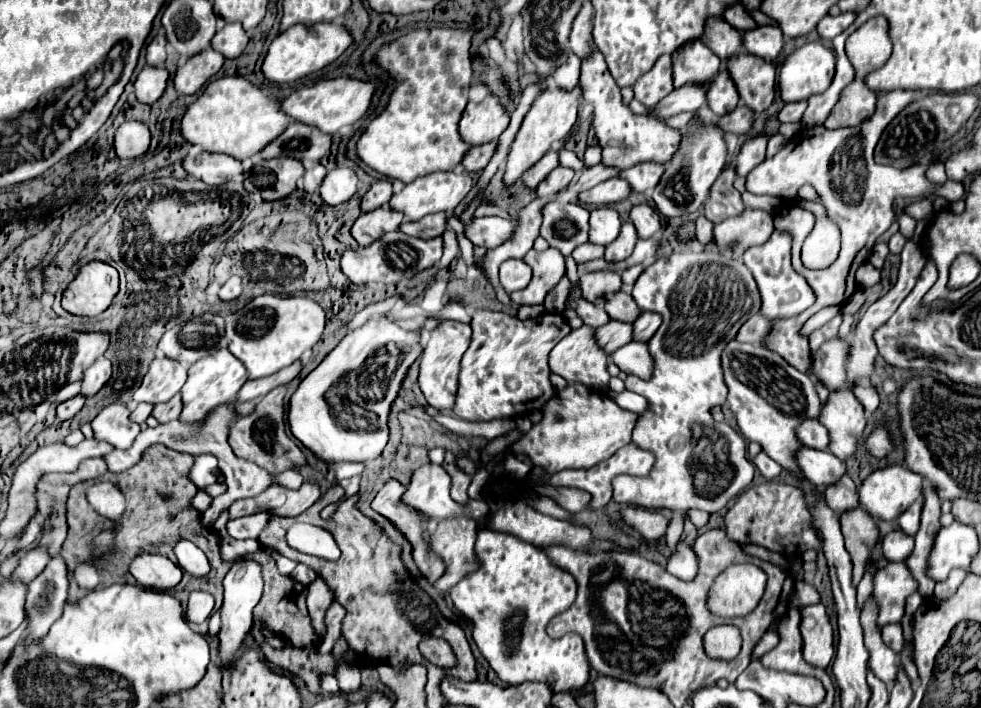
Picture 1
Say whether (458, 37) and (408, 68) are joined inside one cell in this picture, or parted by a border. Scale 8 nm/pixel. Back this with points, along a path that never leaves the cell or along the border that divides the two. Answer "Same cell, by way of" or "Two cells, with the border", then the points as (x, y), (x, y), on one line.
Same cell, by way of (434, 59)

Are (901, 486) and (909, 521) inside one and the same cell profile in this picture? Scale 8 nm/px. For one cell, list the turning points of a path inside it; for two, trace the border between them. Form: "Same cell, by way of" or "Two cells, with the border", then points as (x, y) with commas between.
Two cells, with the border (896, 522), (897, 519), (921, 496)

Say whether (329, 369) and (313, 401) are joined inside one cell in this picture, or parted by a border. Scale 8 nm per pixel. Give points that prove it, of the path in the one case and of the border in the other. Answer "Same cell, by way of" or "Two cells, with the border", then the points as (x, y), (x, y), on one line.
Same cell, by way of (321, 385)

